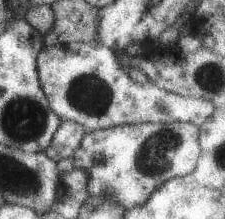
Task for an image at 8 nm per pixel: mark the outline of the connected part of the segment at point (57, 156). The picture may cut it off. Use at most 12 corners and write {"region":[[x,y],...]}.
{"region":[[62,121],[45,154],[56,164],[70,158],[87,130]]}

